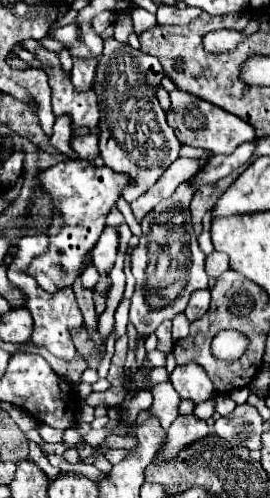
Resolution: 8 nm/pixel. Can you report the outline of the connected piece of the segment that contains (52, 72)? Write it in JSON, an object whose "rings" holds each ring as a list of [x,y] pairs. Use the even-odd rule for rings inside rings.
{"rings":[[[26,40],[24,48],[36,54],[38,60],[44,64],[44,72],[50,78],[50,88],[52,88],[52,110],[54,114],[70,114],[72,116],[72,128],[76,130],[78,126],[86,128],[98,128],[98,102],[94,90],[88,92],[74,92],[70,78],[64,74],[60,68],[58,54],[44,50],[36,40]]]}

